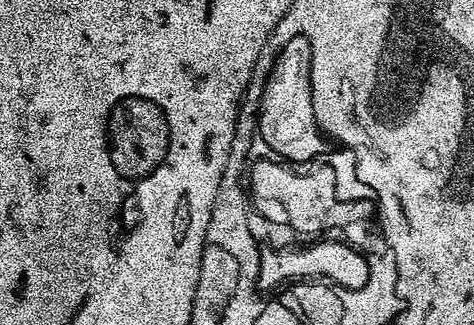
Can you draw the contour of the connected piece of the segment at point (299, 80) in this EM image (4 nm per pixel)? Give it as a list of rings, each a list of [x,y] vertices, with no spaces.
[[[291,39],[277,57],[277,65],[273,65],[267,71],[265,94],[263,97],[257,97],[253,117],[267,137],[267,159],[305,159],[315,151],[323,149],[323,143],[317,137],[313,125],[311,105],[307,97],[307,63],[309,63],[307,41]]]

